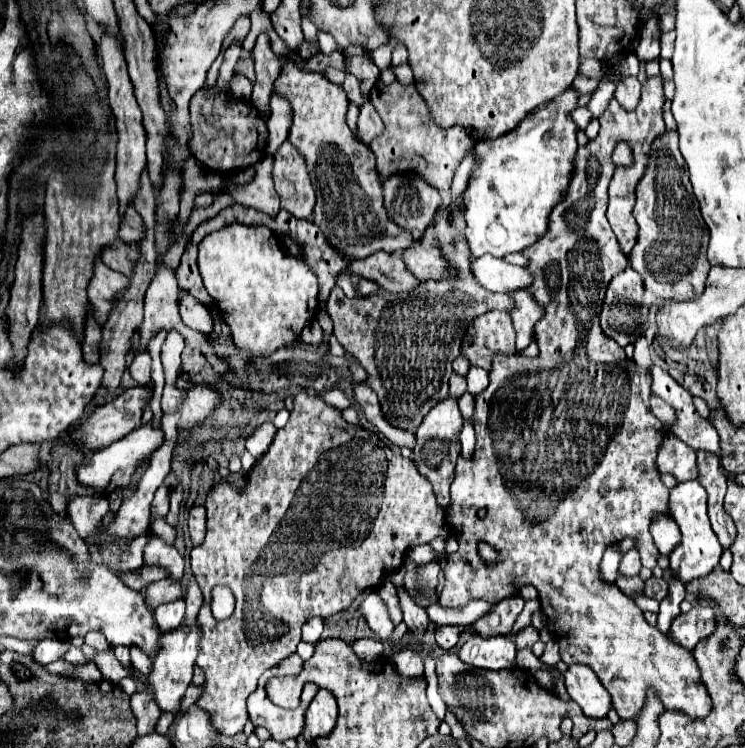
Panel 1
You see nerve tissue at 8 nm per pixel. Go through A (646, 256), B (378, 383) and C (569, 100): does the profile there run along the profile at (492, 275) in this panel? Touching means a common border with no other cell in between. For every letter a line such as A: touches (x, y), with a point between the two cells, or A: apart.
A: apart
B: touches (481, 285)
C: touches (489, 254)

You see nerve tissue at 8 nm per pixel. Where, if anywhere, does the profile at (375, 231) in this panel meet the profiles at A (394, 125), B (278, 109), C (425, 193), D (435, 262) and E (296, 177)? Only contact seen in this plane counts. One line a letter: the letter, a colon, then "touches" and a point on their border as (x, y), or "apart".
A: touches (374, 163)
B: touches (292, 119)
C: touches (389, 217)
D: touches (409, 245)
E: touches (308, 173)

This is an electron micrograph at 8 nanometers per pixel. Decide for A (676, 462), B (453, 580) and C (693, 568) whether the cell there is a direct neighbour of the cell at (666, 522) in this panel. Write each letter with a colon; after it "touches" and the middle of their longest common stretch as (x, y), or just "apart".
A: apart
B: touches (651, 533)
C: touches (679, 532)

